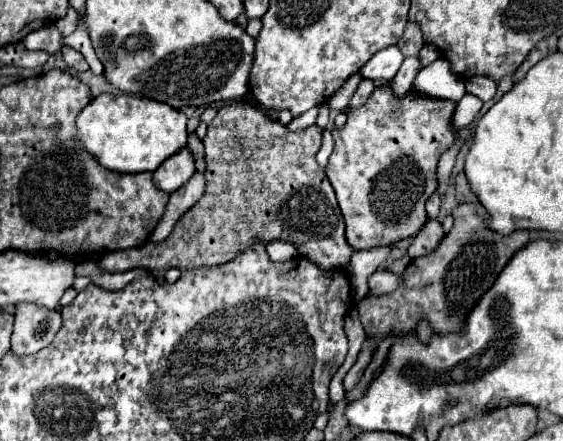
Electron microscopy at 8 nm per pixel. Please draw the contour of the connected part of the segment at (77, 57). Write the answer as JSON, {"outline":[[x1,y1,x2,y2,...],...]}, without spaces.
{"outline":[[62,47,62,55,64,55,64,61,68,63,68,67,76,69,78,73,82,71,88,71,88,63,84,59,84,55,72,47]]}

